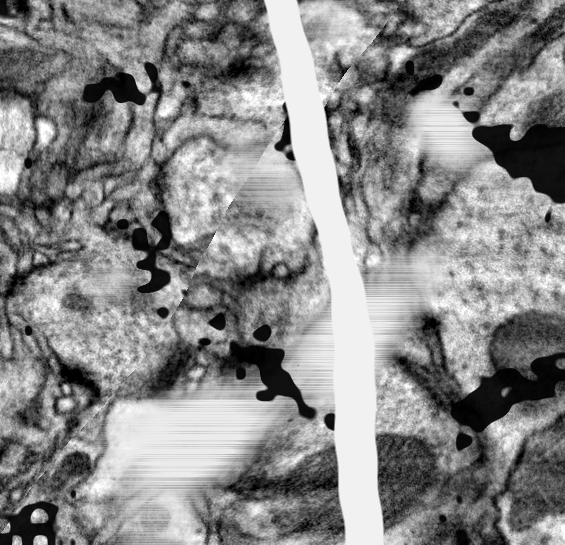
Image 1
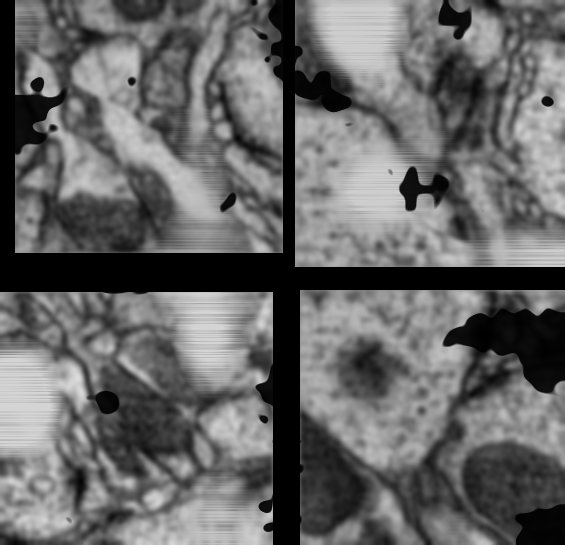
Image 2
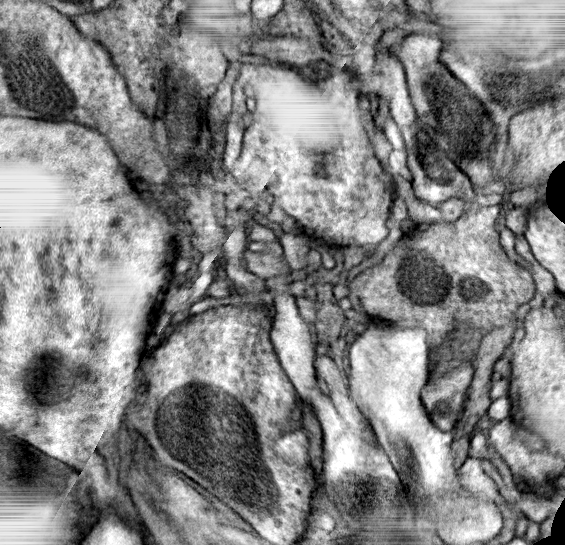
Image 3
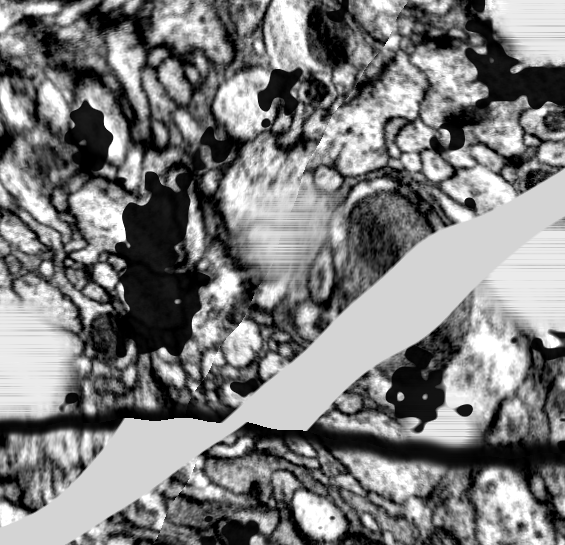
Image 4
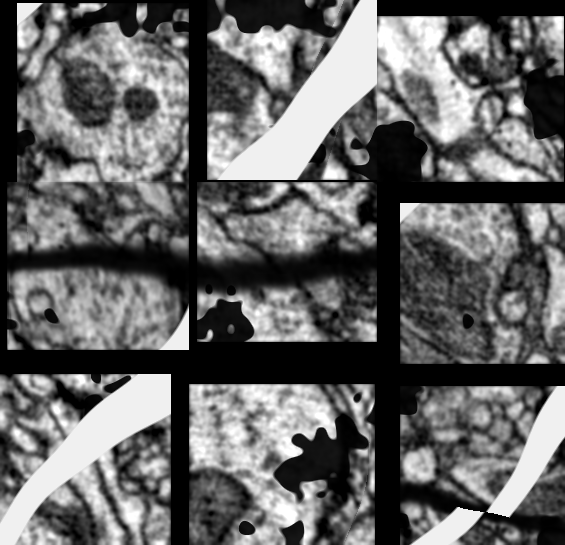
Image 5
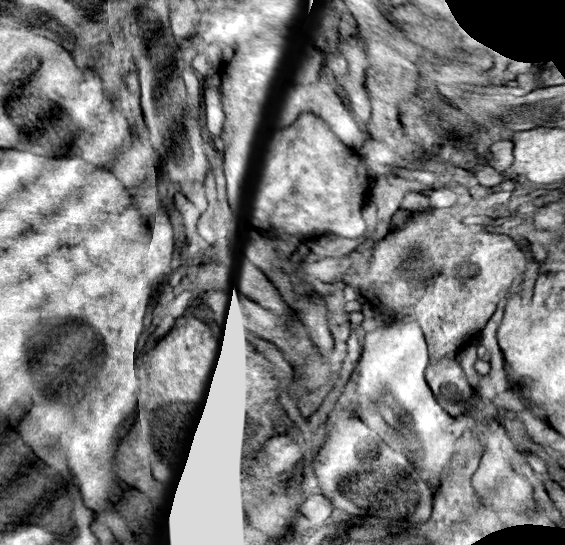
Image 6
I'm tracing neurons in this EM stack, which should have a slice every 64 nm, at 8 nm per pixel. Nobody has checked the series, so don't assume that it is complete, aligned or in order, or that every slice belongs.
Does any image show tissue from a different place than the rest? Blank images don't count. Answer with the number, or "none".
4

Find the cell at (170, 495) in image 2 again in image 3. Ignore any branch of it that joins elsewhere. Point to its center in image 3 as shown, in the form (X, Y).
(452, 210)

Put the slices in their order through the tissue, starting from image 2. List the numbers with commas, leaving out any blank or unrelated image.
2, 3, 5, 6, 1

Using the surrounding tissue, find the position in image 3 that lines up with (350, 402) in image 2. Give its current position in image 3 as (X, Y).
(36, 409)

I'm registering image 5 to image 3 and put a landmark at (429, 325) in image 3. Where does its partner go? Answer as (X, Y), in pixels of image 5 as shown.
(100, 151)

